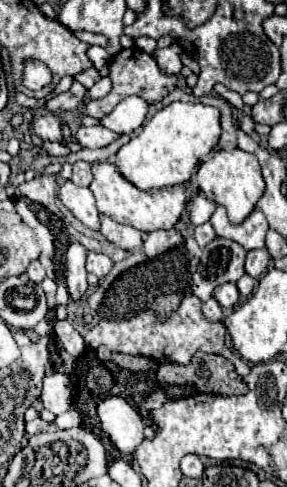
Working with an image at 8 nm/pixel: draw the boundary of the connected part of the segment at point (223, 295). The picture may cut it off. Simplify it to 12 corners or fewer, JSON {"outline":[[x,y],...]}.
{"outline":[[235,283],[219,285],[213,297],[223,309],[233,309],[239,303]]}

